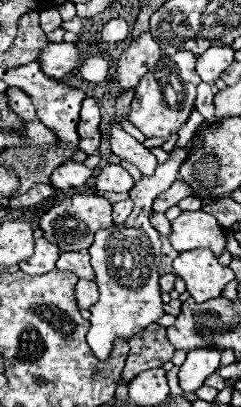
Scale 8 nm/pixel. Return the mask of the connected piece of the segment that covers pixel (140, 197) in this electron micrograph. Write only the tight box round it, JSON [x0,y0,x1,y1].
[87,146,189,360]

